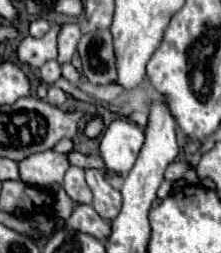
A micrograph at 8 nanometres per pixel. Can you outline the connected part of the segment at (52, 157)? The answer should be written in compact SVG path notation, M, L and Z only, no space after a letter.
M47 150L19 162L19 174L21 174L21 182L29 186L45 186L55 182L61 184L69 166L71 164L67 160L67 154Z

